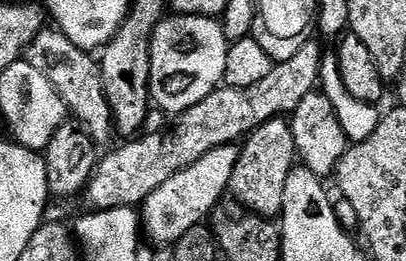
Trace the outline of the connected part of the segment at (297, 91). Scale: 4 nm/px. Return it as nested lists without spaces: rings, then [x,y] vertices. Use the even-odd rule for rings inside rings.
[[[310,39],[291,59],[276,62],[273,69],[267,73],[266,78],[261,79],[254,86],[247,88],[218,86],[215,92],[201,100],[195,107],[178,114],[172,120],[174,123],[165,129],[159,130],[158,133],[146,132],[136,139],[126,140],[129,142],[122,149],[117,149],[114,153],[107,154],[106,157],[104,154],[98,160],[97,166],[93,168],[93,174],[89,176],[89,183],[83,190],[83,198],[85,197],[86,203],[89,204],[88,208],[100,211],[102,209],[133,209],[140,206],[147,199],[147,195],[151,195],[151,191],[163,187],[163,183],[167,183],[167,179],[177,174],[179,170],[185,170],[208,151],[242,140],[263,122],[270,121],[272,118],[291,115],[295,107],[318,86],[323,50],[316,41],[318,40]]]

